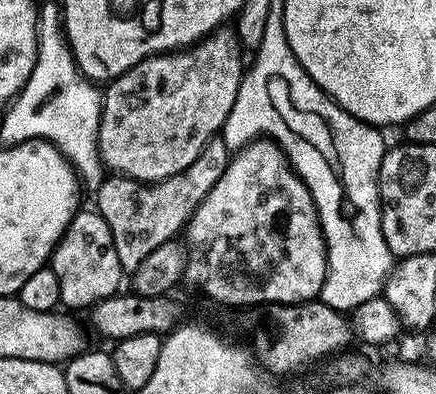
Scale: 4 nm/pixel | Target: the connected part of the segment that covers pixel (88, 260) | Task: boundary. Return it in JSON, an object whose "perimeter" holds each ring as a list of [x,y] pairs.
{"perimeter":[[[97,210],[83,211],[76,211],[63,237],[52,250],[49,261],[53,274],[57,276],[57,286],[61,286],[61,304],[64,309],[90,309],[116,295],[120,291],[119,283],[125,279],[117,250],[113,246],[113,236],[109,234],[109,226],[105,226],[105,218],[101,218]]]}

